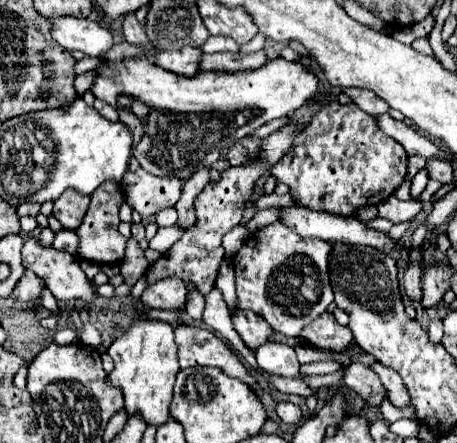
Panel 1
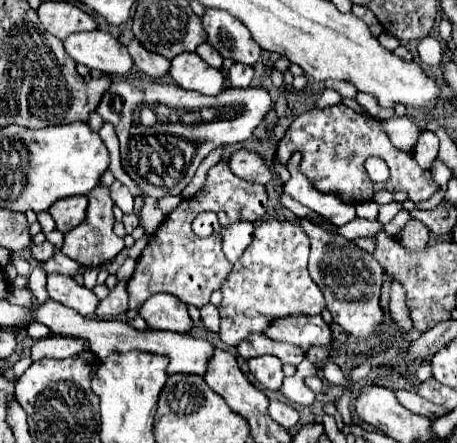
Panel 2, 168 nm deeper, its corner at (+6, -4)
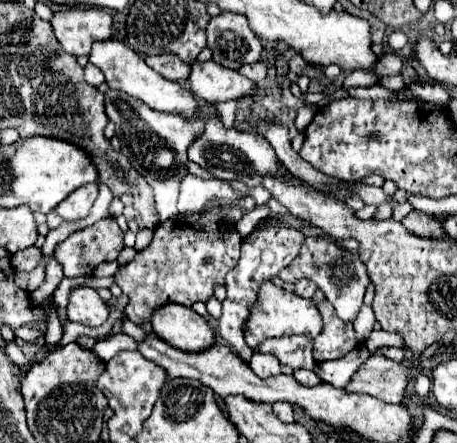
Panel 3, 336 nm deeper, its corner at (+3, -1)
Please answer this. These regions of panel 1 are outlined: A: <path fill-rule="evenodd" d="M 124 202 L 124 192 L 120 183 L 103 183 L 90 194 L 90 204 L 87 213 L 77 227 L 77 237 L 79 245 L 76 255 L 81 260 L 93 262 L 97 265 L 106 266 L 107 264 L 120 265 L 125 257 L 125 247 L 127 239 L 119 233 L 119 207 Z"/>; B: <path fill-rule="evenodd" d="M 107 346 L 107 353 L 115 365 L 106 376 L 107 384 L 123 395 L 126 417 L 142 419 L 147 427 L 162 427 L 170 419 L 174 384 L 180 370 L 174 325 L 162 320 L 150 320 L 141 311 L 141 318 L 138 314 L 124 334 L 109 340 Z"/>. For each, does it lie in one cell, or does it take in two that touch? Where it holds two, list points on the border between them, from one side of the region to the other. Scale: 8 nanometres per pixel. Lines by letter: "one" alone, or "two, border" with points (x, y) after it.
A: one
B: one

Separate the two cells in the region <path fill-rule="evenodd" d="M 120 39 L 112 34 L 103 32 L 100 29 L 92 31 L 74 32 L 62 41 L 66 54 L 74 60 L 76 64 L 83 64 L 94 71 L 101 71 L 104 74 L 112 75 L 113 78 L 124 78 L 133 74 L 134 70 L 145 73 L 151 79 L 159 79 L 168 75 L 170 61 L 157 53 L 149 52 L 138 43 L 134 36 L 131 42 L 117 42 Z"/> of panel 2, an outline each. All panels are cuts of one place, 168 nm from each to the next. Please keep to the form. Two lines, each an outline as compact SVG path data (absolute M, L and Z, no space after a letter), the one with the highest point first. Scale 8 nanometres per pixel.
M100 29L74 32L62 41L66 54L76 64L124 78L133 74L134 63L125 42Z
M131 36L130 41L125 42L125 45L133 59L135 71L145 73L151 79L162 79L168 75L169 60L166 60L161 55L157 55L157 53L149 52L142 44L138 43L134 36Z

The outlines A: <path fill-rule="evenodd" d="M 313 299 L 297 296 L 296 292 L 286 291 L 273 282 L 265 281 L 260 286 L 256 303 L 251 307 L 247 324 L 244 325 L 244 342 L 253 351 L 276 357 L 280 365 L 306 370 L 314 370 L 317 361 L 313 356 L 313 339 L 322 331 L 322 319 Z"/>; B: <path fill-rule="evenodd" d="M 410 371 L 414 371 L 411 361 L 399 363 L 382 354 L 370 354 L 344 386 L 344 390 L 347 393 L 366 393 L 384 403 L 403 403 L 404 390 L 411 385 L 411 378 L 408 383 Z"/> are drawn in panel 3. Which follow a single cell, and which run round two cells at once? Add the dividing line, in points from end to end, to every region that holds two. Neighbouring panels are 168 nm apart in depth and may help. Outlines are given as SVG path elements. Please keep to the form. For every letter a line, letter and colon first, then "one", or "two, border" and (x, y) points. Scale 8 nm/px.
A: two, border (312, 340), (308, 336), (299, 334), (271, 337), (266, 338), (256, 348), (257, 350)
B: one

